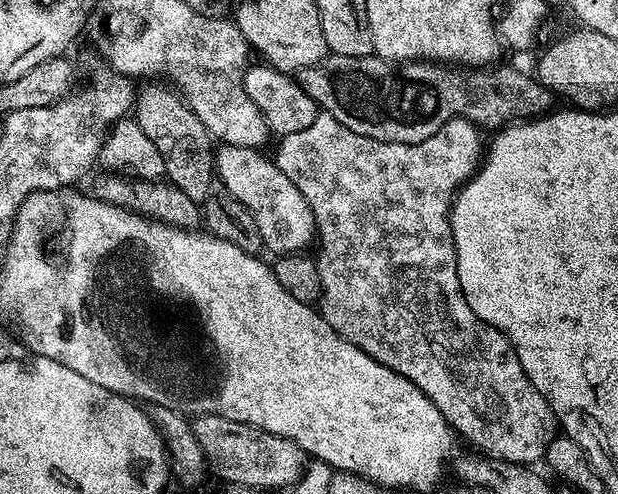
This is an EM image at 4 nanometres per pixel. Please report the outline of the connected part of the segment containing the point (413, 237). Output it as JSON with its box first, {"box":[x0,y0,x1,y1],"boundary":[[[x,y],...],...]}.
{"box":[275,112,559,465],"boundary":[[[320,112],[307,129],[282,136],[278,142],[280,145],[277,155],[275,154],[275,162],[280,171],[290,178],[291,183],[299,189],[299,193],[311,206],[317,227],[315,232],[317,243],[321,245],[321,248],[315,252],[319,281],[321,282],[319,310],[321,316],[327,321],[327,325],[331,325],[331,329],[335,329],[335,333],[339,333],[348,343],[363,349],[363,353],[367,353],[375,361],[387,365],[387,369],[407,377],[407,381],[415,384],[445,414],[450,428],[460,438],[462,435],[467,442],[474,443],[477,446],[474,448],[478,452],[488,453],[494,459],[502,459],[508,463],[537,465],[537,462],[540,464],[544,460],[547,445],[551,445],[551,441],[559,434],[558,421],[553,416],[551,405],[547,405],[543,393],[539,393],[539,389],[535,389],[535,385],[531,385],[523,365],[519,365],[519,357],[512,345],[509,344],[509,338],[489,323],[477,319],[475,313],[471,313],[471,307],[463,297],[457,280],[457,250],[453,240],[453,230],[450,228],[449,214],[452,212],[456,194],[473,178],[479,166],[479,160],[482,158],[483,143],[481,147],[481,139],[477,135],[480,135],[478,128],[474,127],[472,123],[465,119],[452,117],[442,125],[439,132],[433,133],[426,141],[387,143],[375,141],[371,137],[363,137],[362,134],[352,133],[351,129],[339,125],[339,121],[336,121],[335,117]]]}

